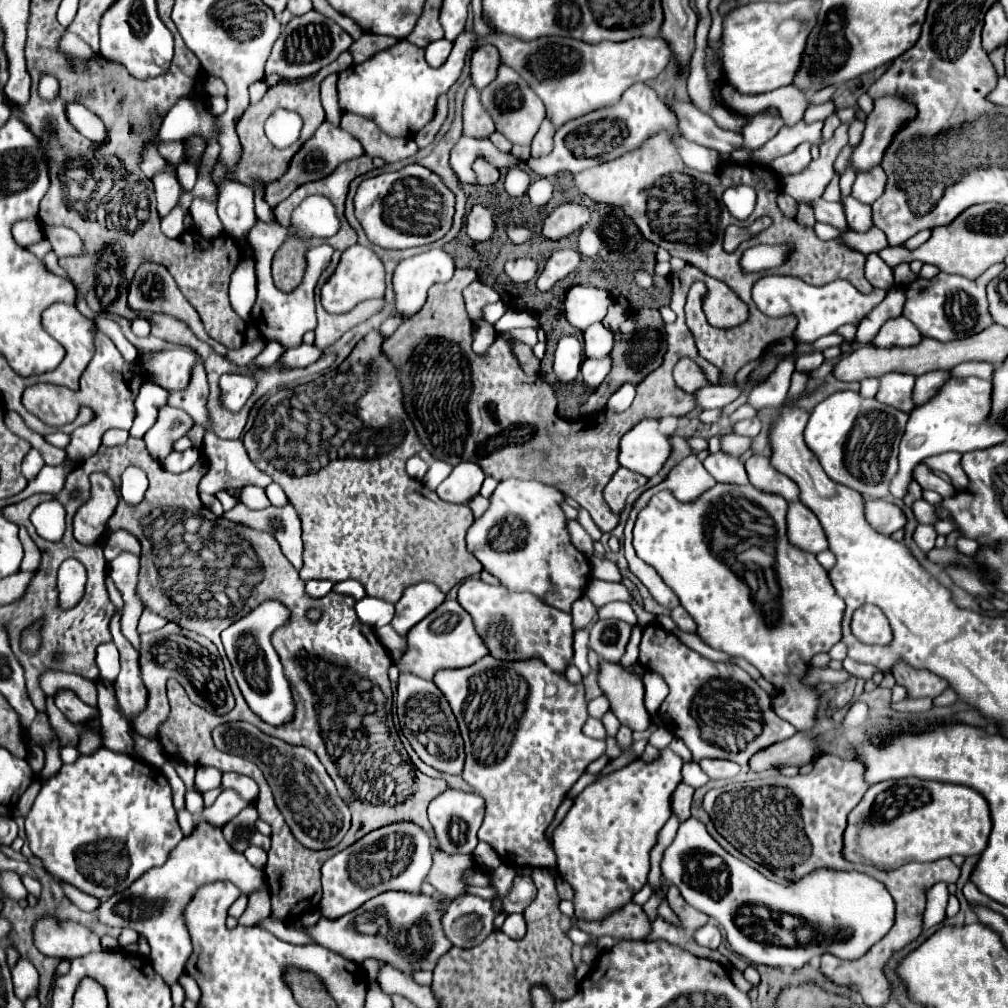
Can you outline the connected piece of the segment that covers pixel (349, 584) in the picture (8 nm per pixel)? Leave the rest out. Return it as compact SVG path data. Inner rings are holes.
M355 579L353 581L341 581L341 583L337 583L333 587L333 591L337 591L337 593L349 593L355 599L363 599L365 597L365 587L359 581L355 581Z

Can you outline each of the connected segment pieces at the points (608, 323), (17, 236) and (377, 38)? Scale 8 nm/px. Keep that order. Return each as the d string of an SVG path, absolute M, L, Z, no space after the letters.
M611 303L605 319L603 319L603 323L605 323L605 327L613 329L613 333L617 333L619 327L621 327L621 323L623 323L625 319L627 319L627 311L625 311L619 303Z
M17 221L11 227L11 235L13 235L15 243L21 245L21 247L33 245L33 243L43 239L43 231L39 229L39 225L35 221Z
M363 33L355 43L353 47L349 49L353 53L353 59L355 63L363 63L367 59L371 59L377 51L381 49L389 49L393 45L397 45L399 39L395 37L383 37L383 35L371 35L371 33Z

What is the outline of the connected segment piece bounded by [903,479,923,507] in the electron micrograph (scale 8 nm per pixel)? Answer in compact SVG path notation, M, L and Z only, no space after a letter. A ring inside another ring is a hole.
M913 479L913 481L911 481L911 485L909 485L909 491L907 491L907 495L905 495L905 499L903 499L903 501L905 501L905 505L909 505L909 507L911 507L917 499L921 499L921 495L923 495L923 489L921 489L921 485Z

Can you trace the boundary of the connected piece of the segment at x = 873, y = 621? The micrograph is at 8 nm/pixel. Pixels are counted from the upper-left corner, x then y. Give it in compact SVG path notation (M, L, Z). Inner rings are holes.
M865 605L855 611L851 629L863 643L871 643L871 645L889 645L893 639L889 621L873 605Z

